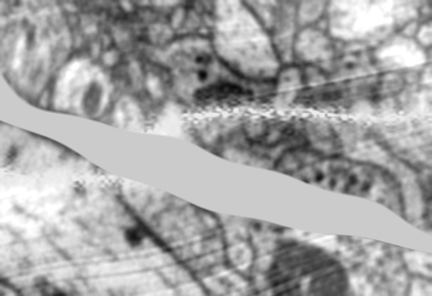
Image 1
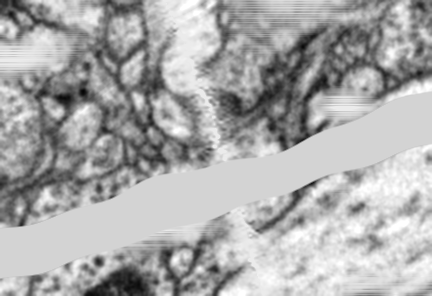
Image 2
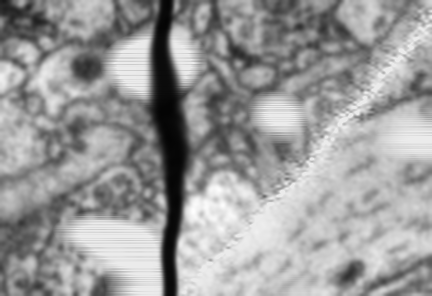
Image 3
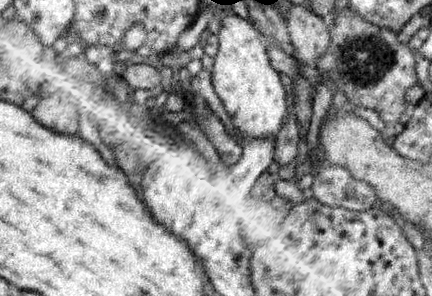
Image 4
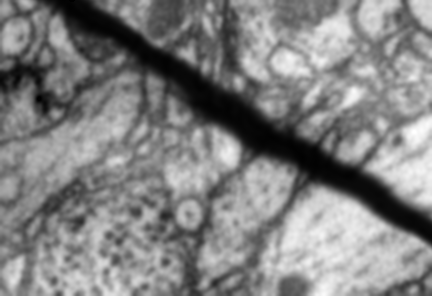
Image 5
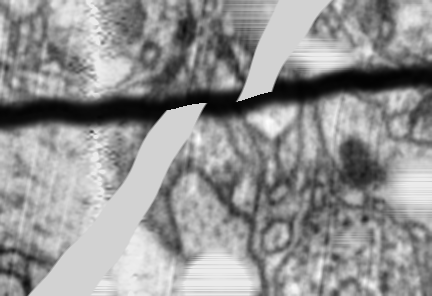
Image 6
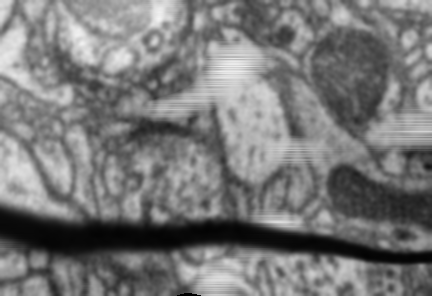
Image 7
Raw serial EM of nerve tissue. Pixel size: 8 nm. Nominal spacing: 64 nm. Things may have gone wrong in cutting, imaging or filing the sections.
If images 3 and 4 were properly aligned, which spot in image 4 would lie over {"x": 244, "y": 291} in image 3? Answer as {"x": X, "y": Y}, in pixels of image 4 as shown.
{"x": 169, "y": 295}

